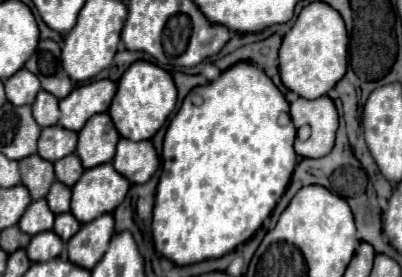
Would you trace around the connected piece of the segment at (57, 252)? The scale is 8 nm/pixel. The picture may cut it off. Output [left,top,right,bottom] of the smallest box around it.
[26,231,64,261]

